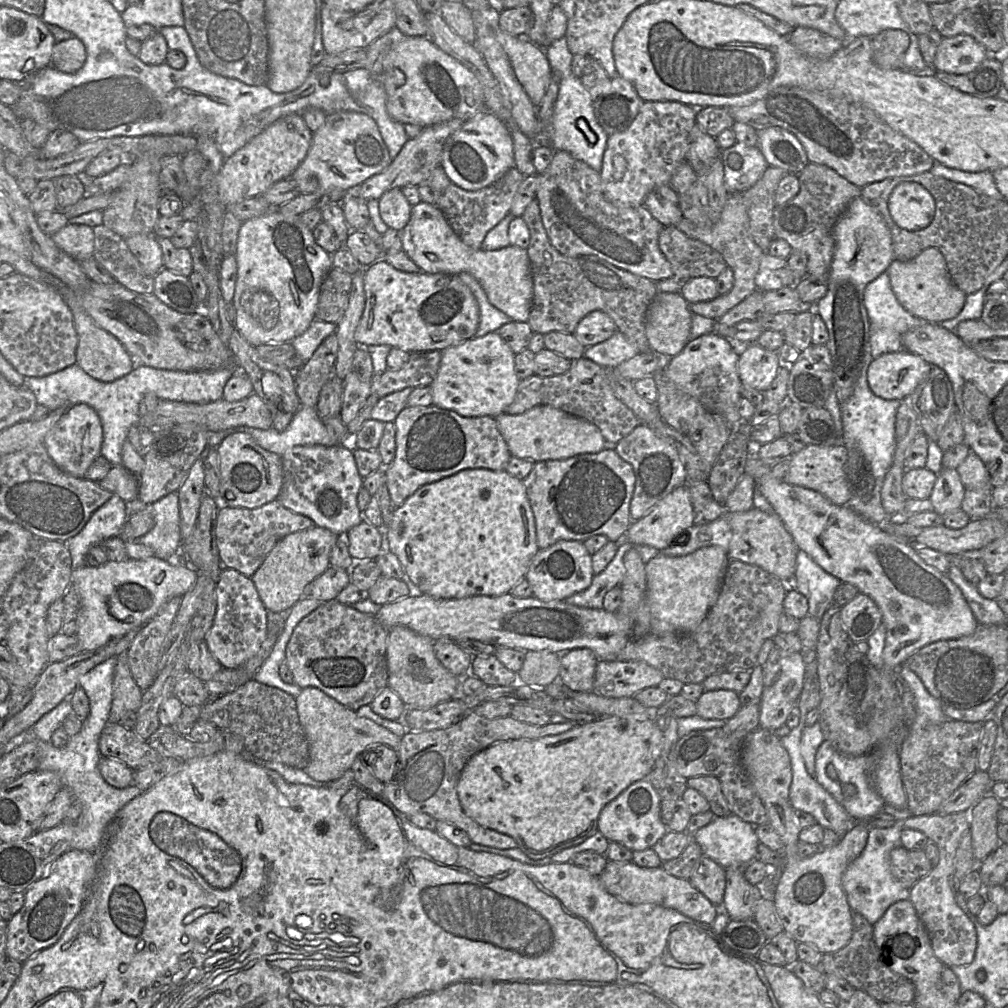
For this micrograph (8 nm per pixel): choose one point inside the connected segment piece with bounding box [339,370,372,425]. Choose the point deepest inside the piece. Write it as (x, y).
(356, 389)

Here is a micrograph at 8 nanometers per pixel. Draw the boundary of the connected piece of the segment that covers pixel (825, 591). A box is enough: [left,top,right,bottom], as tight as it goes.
[788,550,841,620]

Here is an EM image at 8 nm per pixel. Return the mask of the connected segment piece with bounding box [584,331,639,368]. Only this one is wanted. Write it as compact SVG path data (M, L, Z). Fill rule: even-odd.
M617 331L606 341L587 347L584 357L603 368L615 368L638 354L638 349Z

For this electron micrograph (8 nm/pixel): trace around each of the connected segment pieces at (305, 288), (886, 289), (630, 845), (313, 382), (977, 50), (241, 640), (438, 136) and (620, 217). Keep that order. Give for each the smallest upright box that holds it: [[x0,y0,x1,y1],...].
[[234,210,332,346],[863,272,927,334],[598,778,668,851],[294,333,338,407],[933,35,987,75],[205,567,267,669],[356,118,464,200],[536,151,674,282]]

